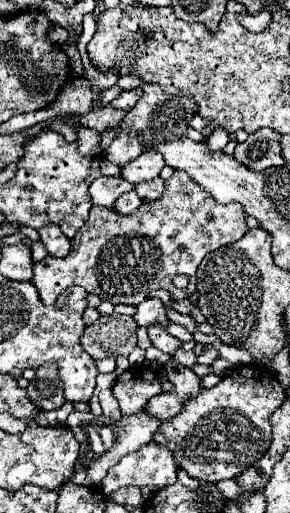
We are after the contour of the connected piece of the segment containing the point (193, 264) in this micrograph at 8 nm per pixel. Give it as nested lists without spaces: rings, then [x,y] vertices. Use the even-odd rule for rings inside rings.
[[[175,171],[173,177],[167,179],[163,197],[151,203],[143,203],[129,217],[119,215],[115,209],[93,207],[87,223],[71,239],[71,253],[67,257],[47,255],[43,261],[35,263],[35,269],[33,269],[35,275],[31,283],[37,287],[37,293],[45,305],[53,305],[57,301],[57,295],[61,295],[71,285],[81,285],[85,287],[87,293],[99,295],[103,301],[109,301],[113,305],[117,303],[139,305],[147,299],[149,291],[155,291],[155,289],[167,289],[173,295],[173,299],[187,299],[195,291],[195,283],[197,283],[195,273],[197,273],[201,259],[209,251],[215,251],[223,245],[239,241],[245,233],[247,233],[245,211],[239,203],[219,205],[185,171]],[[179,273],[189,277],[187,289],[177,289],[173,285],[173,277]]]

